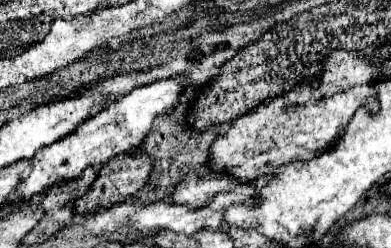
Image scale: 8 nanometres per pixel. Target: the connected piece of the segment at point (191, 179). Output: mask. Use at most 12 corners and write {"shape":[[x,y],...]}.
{"shape":[[188,174],[172,194],[172,202],[198,208],[211,192],[235,188],[233,177],[209,179]]}

